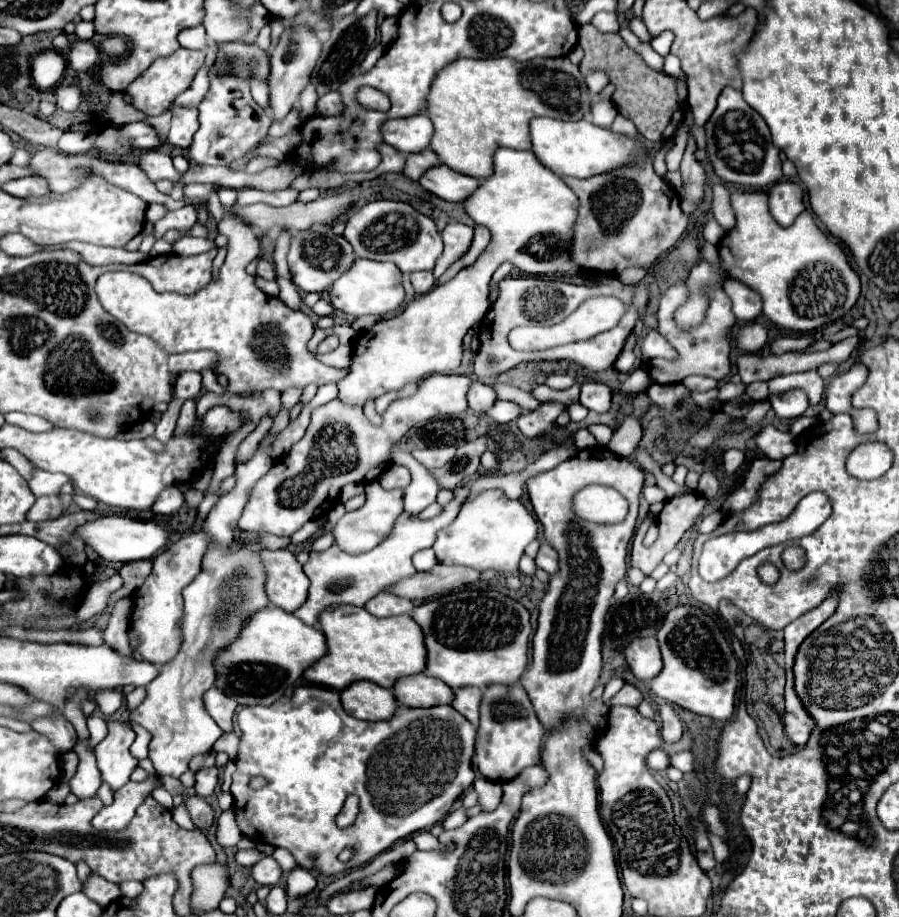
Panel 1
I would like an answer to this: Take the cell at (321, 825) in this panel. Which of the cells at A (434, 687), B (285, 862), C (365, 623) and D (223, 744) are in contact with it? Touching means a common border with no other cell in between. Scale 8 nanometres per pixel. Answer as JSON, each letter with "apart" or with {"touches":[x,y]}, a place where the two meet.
{"A":{"touches":[423,707]},"B":{"touches":[289,851]},"C":{"touches":[322,686]},"D":{"touches":[238,747]}}

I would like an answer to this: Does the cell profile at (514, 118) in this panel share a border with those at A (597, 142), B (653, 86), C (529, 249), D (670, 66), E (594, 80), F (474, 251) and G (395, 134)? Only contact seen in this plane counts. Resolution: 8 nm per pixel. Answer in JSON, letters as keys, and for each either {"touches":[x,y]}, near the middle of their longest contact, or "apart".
{"A":{"touches":[549,117]},"B":{"touches":[580,71]},"C":{"touches":[493,154]},"D":"apart","E":{"touches":[587,86]},"F":"apart","G":{"touches":[432,126]}}

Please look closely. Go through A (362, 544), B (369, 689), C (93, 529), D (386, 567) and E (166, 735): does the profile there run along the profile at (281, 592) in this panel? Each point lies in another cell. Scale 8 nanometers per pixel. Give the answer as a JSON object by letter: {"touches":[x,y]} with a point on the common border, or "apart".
{"A":"apart","B":"apart","C":"apart","D":{"touches":[308,588]},"E":{"touches":[264,577]}}

